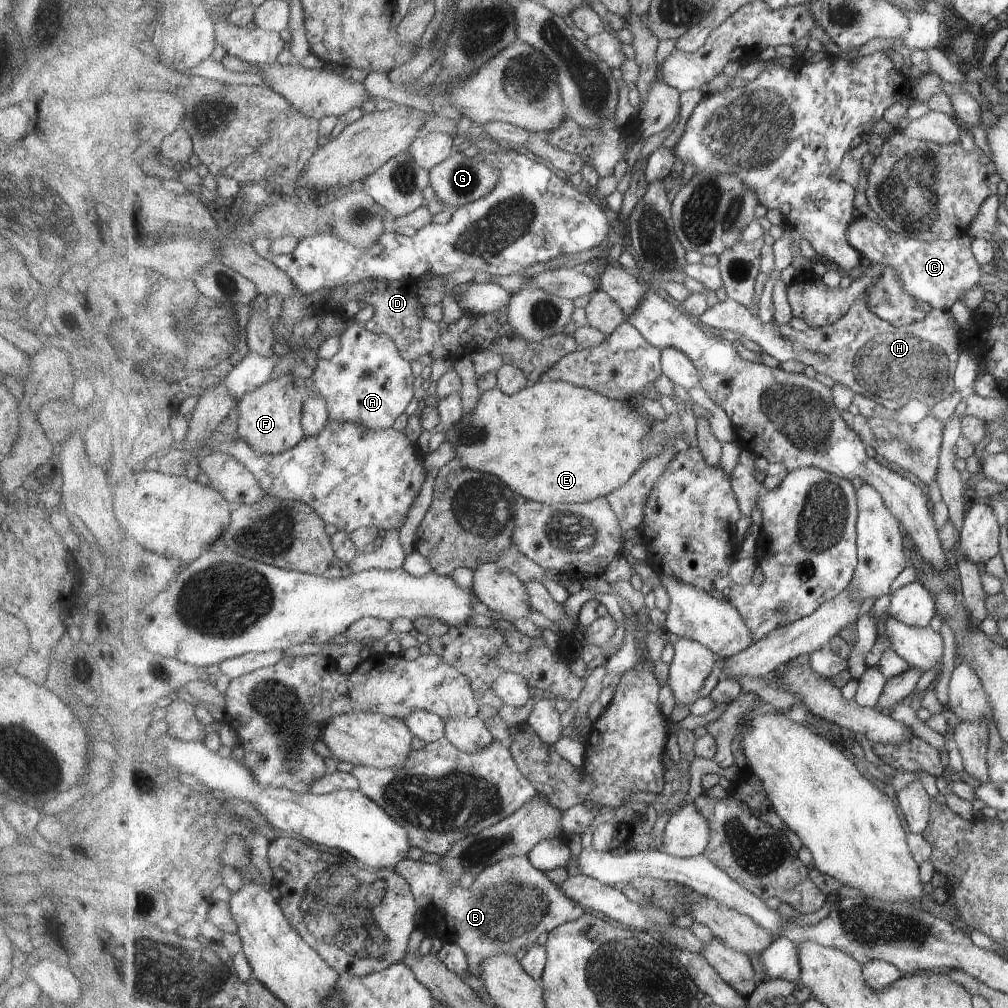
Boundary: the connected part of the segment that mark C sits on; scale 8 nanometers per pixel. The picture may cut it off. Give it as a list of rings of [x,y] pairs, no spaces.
[[[855,218],[848,229],[849,243],[862,255],[869,266],[892,267],[903,284],[905,292],[916,300],[928,303],[932,309],[950,311],[971,288],[983,282],[981,264],[972,250],[972,238],[967,235],[949,241],[925,242],[917,235],[908,236],[889,231],[887,226],[864,218]]]

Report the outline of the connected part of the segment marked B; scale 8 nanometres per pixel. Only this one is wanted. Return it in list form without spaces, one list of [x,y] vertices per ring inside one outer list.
[[[527,855],[510,857],[487,868],[469,889],[455,885],[452,877],[442,870],[439,862],[428,864],[423,860],[405,859],[395,868],[399,875],[408,880],[414,898],[417,898],[417,905],[425,912],[424,927],[431,925],[434,936],[439,936],[444,942],[450,941],[461,946],[468,955],[470,972],[477,978],[480,978],[480,965],[485,958],[496,953],[515,955],[519,948],[531,948],[544,932],[551,934],[558,927],[577,921],[587,913],[579,904],[568,898],[561,888],[557,888],[557,884],[553,884],[543,871],[533,866]]]

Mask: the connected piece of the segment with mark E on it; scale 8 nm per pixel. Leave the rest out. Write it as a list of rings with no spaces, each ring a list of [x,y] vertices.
[[[544,379],[539,383],[532,384],[530,387],[521,390],[518,394],[509,395],[502,392],[497,386],[491,390],[482,393],[479,403],[472,411],[463,414],[461,420],[453,423],[451,427],[444,427],[446,442],[455,446],[457,457],[462,461],[465,469],[488,473],[495,475],[503,481],[507,487],[517,496],[527,498],[547,505],[574,504],[595,501],[596,499],[607,497],[610,493],[624,486],[641,469],[643,462],[650,456],[658,452],[658,444],[664,441],[665,435],[669,435],[673,440],[681,439],[683,426],[679,415],[666,415],[664,422],[653,419],[643,408],[637,406],[625,405],[620,401],[608,398],[603,394],[598,394],[584,387],[574,386],[561,380]]]

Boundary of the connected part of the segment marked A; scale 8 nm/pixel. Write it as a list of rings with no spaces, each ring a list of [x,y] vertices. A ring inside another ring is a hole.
[[[352,322],[339,337],[339,352],[330,360],[321,360],[317,364],[316,372],[307,379],[310,394],[320,395],[327,402],[333,421],[352,423],[366,430],[388,430],[414,400],[416,376],[413,376],[411,364],[401,355],[396,343],[387,334],[371,333],[363,325]]]

